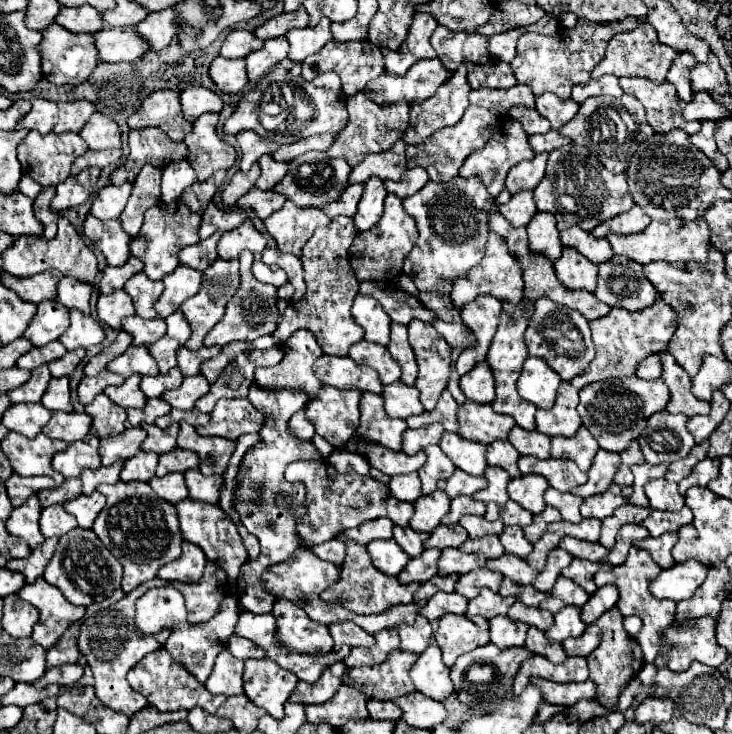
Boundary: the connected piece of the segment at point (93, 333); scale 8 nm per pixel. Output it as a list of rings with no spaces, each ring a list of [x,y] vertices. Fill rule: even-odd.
[[[70,310],[70,326],[58,340],[66,346],[66,350],[90,348],[104,340],[104,328],[94,318],[82,316],[82,312]]]

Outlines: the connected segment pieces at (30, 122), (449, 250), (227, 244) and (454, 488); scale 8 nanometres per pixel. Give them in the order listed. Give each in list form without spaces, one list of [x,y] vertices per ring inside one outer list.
[[[32,100],[32,110],[22,116],[22,120],[18,120],[16,124],[16,130],[38,130],[42,134],[48,134],[52,132],[52,128],[56,126],[56,102],[50,102],[50,100]]]
[[[456,176],[450,182],[428,182],[420,192],[402,200],[406,212],[416,220],[420,238],[412,252],[406,256],[404,274],[410,276],[420,292],[428,292],[444,282],[454,284],[458,278],[480,264],[484,258],[484,246],[488,240],[488,216],[494,200],[478,176]]]
[[[244,220],[238,228],[222,234],[218,242],[218,256],[224,260],[232,260],[232,258],[238,258],[242,250],[260,254],[264,248],[266,248],[266,238],[254,228],[250,220]]]
[[[456,470],[448,480],[440,480],[438,488],[444,490],[450,498],[456,498],[456,496],[472,496],[474,492],[478,492],[480,488],[486,488],[488,482],[486,478],[482,476],[470,476],[462,470]]]

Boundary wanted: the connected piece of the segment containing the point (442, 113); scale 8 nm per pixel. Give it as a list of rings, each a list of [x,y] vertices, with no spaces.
[[[464,64],[446,80],[432,100],[424,100],[424,104],[412,104],[410,108],[410,126],[404,132],[402,140],[410,144],[422,144],[436,130],[454,126],[464,110],[468,108],[468,92],[470,84],[466,82]]]

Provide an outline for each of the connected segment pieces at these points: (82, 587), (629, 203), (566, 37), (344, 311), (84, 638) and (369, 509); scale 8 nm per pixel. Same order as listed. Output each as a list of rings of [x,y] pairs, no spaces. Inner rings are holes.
[[[74,528],[58,540],[58,548],[48,568],[44,570],[44,580],[62,590],[62,594],[76,606],[90,606],[94,602],[106,600],[122,580],[122,564],[100,544],[100,538],[92,530]]]
[[[568,144],[550,152],[546,176],[534,188],[534,202],[540,212],[554,214],[560,232],[570,226],[580,226],[582,230],[590,232],[600,222],[628,212],[634,206],[626,174],[608,172],[588,148],[578,144]]]
[[[626,18],[622,22],[612,24],[588,24],[586,20],[580,20],[576,28],[572,30],[560,30],[554,36],[542,36],[542,34],[522,34],[518,38],[516,46],[516,58],[510,62],[514,76],[518,84],[526,84],[532,88],[536,96],[542,92],[554,92],[558,98],[568,100],[572,86],[588,84],[592,68],[602,60],[608,40],[620,32],[620,30],[632,30],[638,22],[632,18]]]
[[[336,218],[324,228],[316,228],[308,244],[302,248],[302,266],[304,266],[304,278],[306,278],[306,296],[304,302],[292,304],[284,316],[280,318],[280,324],[274,332],[274,340],[282,344],[282,340],[288,338],[296,328],[308,328],[316,336],[320,348],[328,356],[348,356],[348,350],[352,344],[360,342],[364,338],[364,330],[354,322],[350,316],[352,302],[358,294],[356,276],[350,268],[348,260],[348,248],[356,236],[356,228],[352,218]]]
[[[154,578],[150,582],[144,582],[140,588],[128,592],[120,602],[112,604],[110,608],[104,608],[100,612],[96,612],[94,616],[86,618],[82,622],[80,628],[80,638],[78,638],[78,646],[82,656],[86,658],[86,662],[90,664],[92,672],[94,672],[94,688],[96,688],[96,696],[102,700],[102,704],[126,714],[126,716],[134,716],[138,710],[142,710],[148,702],[144,700],[142,694],[134,692],[130,688],[130,684],[126,682],[126,674],[130,668],[134,668],[148,652],[154,652],[162,646],[156,644],[164,644],[170,636],[170,630],[164,629],[158,634],[140,634],[134,626],[134,616],[136,616],[136,600],[150,588],[154,586],[166,586],[168,582]]]
[[[314,460],[294,462],[286,468],[284,476],[288,482],[302,482],[308,492],[306,494],[308,514],[296,520],[298,522],[296,530],[306,548],[322,544],[324,540],[332,540],[340,536],[344,530],[358,528],[360,524],[376,520],[380,516],[390,518],[396,526],[408,526],[414,514],[414,506],[408,502],[398,502],[382,482],[360,474],[338,474],[326,462],[314,462]]]

